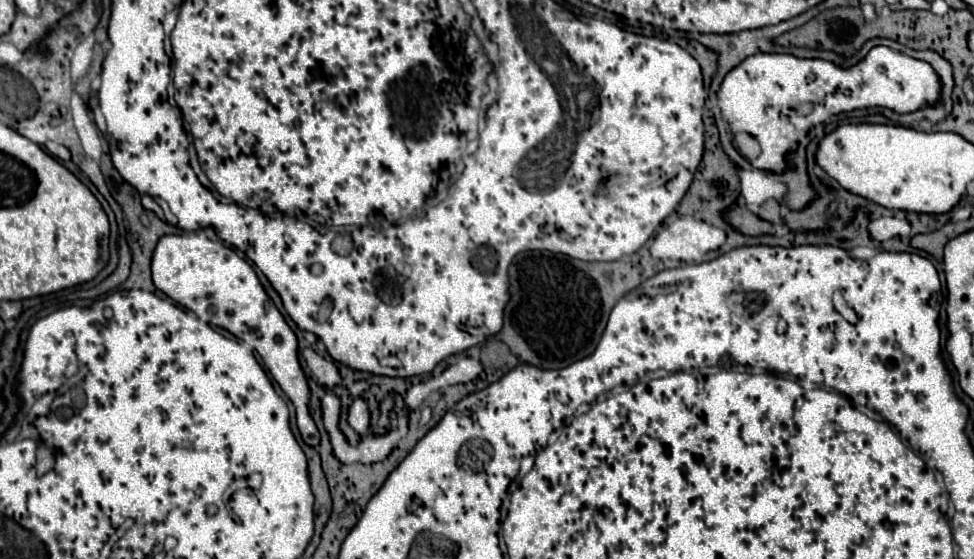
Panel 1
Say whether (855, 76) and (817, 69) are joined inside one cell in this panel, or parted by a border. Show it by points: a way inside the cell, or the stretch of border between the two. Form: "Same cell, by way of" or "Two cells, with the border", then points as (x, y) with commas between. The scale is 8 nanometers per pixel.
Same cell, by way of (836, 76)

